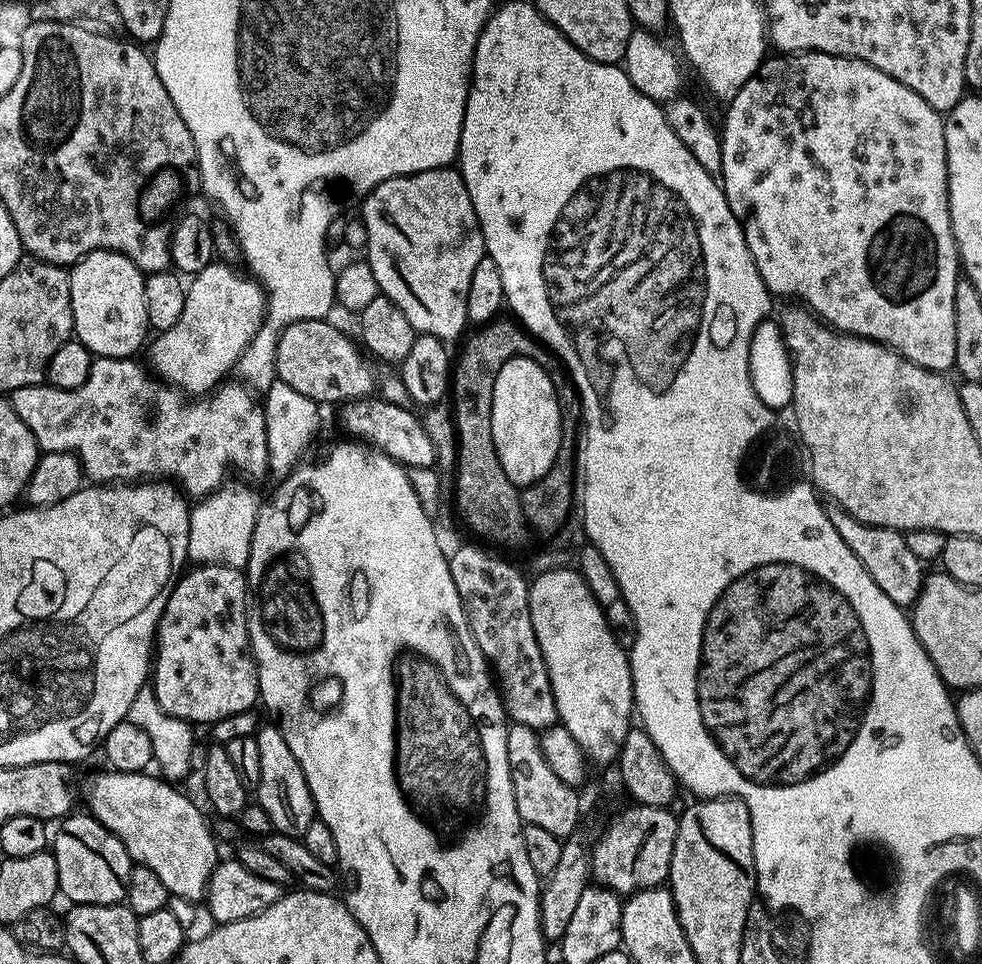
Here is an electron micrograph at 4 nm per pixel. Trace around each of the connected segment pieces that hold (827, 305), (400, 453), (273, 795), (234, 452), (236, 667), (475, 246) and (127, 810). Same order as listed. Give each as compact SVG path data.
M802 52L799 54L776 54L776 57L765 59L759 70L747 80L738 90L738 94L733 100L727 101L728 113L724 116L722 123L722 187L724 197L730 206L730 210L736 215L744 229L744 241L750 250L752 260L756 264L758 274L762 282L767 286L769 293L773 297L793 296L793 301L807 306L815 312L829 328L835 328L837 332L847 332L849 336L865 336L868 340L873 340L879 344L887 344L898 354L902 354L910 362L922 366L931 372L947 373L954 365L954 286L958 279L958 253L956 250L956 239L952 233L952 223L950 222L950 206L948 205L948 163L946 162L946 134L944 133L945 117L926 102L910 86L898 82L890 74L870 66L864 60L853 60L850 56L831 56L825 52Z
M383 398L349 400L339 409L340 424L349 432L351 439L363 442L378 452L384 452L391 460L396 460L410 468L431 468L436 464L436 444L426 434L424 421L411 412L411 407L395 404Z
M265 723L255 735L258 742L258 759L262 761L258 803L266 810L275 831L281 832L283 836L302 838L314 821L312 795L298 758L294 758L290 746L286 746L284 733L275 723L267 724Z
M109 356L93 359L90 374L82 386L74 390L54 388L47 382L22 386L10 393L12 408L18 418L26 422L30 434L34 434L41 453L74 454L84 465L85 477L96 484L167 478L178 485L185 497L203 498L212 495L229 479L231 468L241 472L245 476L241 477L248 482L269 475L264 405L247 384L224 382L203 398L185 398L177 389L154 378L153 373L138 361L136 358L119 360Z
M202 564L192 566L181 575L176 581L174 590L166 602L166 610L162 614L160 624L156 628L156 639L154 641L154 663L150 669L150 687L152 693L158 698L158 704L166 714L174 718L187 720L193 726L205 724L211 726L217 724L222 718L230 718L230 714L246 712L257 707L260 694L260 683L256 677L256 662L252 659L252 646L248 642L248 605L250 603L250 593L245 573L239 568L227 568L221 564Z
M449 166L409 176L395 176L374 186L374 190L363 197L360 206L358 216L364 221L368 239L366 261L373 271L379 295L390 298L390 302L406 314L417 334L433 336L445 342L459 341L465 335L464 327L470 324L466 310L470 278L474 278L478 262L482 262L486 255L478 214L474 210L474 202L470 202L470 190L466 190L460 171Z
M103 770L97 776L92 776L88 780L88 785L84 788L84 800L88 803L87 811L93 816L102 826L106 826L106 830L110 830L110 834L114 834L122 842L122 846L126 846L126 850L130 854L133 864L141 864L150 870L154 870L154 874L158 874L158 878L162 878L162 883L166 886L169 894L181 896L186 900L200 902L205 899L208 891L208 879L218 863L218 855L216 856L216 844L218 845L217 837L214 835L213 829L210 827L210 820L200 813L200 808L187 796L184 792L179 792L175 783L169 782L159 775L149 774L148 772L113 772L111 770Z

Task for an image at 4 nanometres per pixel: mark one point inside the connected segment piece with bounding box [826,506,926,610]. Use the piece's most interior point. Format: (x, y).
(899, 574)

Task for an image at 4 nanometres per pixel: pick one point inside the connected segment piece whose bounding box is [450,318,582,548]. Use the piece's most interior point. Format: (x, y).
(489, 504)

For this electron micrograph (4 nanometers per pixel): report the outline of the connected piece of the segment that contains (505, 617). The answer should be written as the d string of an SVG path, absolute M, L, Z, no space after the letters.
M468 542L461 543L460 549L454 553L454 558L448 560L450 578L454 578L454 590L458 590L458 598L462 602L464 617L468 623L470 634L482 650L484 659L494 677L494 683L504 704L504 715L509 721L522 726L530 726L537 730L548 728L557 723L554 690L550 686L550 674L546 670L546 662L542 658L542 650L536 641L534 626L530 623L530 598L528 597L529 581L512 564L499 560L487 552L489 549L475 548Z

